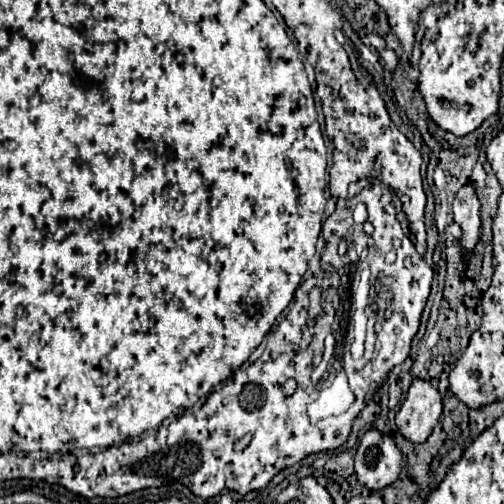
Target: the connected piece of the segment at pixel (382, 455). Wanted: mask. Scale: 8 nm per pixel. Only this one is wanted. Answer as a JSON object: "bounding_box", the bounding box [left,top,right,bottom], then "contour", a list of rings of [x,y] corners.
{"bounding_box":[356,430,402,490],"contour":[[[368,430],[356,450],[356,476],[368,490],[380,490],[398,480],[402,454],[388,434]]]}

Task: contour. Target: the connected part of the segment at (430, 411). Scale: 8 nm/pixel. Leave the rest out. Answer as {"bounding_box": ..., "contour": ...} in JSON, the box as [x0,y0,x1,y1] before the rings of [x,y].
{"bounding_box":[396,378,443,442],"contour":[[[414,378],[406,402],[402,404],[396,424],[404,438],[410,442],[424,442],[439,420],[443,409],[443,396],[429,382]]]}

